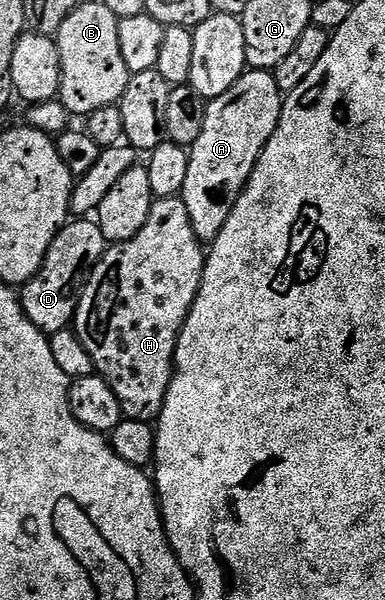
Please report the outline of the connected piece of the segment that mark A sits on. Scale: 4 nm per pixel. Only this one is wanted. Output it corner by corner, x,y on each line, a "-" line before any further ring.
245,69
239,80
222,96
211,99
204,107
202,132
198,132
198,140
188,150
190,169
186,171
183,200
186,212
190,216
190,224
194,224
194,232
200,237
201,243
210,244
222,232
238,196
244,191
244,185
250,180
254,168
258,164
260,154
266,148
270,136
278,128
280,113
284,107
282,91
276,83
275,73
271,70

